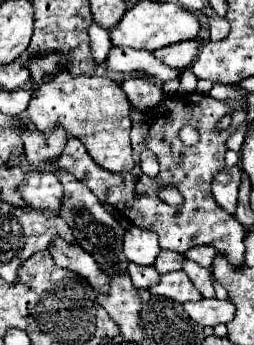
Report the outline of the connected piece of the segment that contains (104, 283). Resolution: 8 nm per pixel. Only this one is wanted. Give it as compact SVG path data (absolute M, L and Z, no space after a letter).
M55 240L49 246L49 252L51 252L51 256L53 256L57 266L77 272L97 292L103 292L103 294L109 292L109 276L97 266L97 262L93 262L91 254L85 254L85 250L81 250L81 246L67 244L63 240Z

